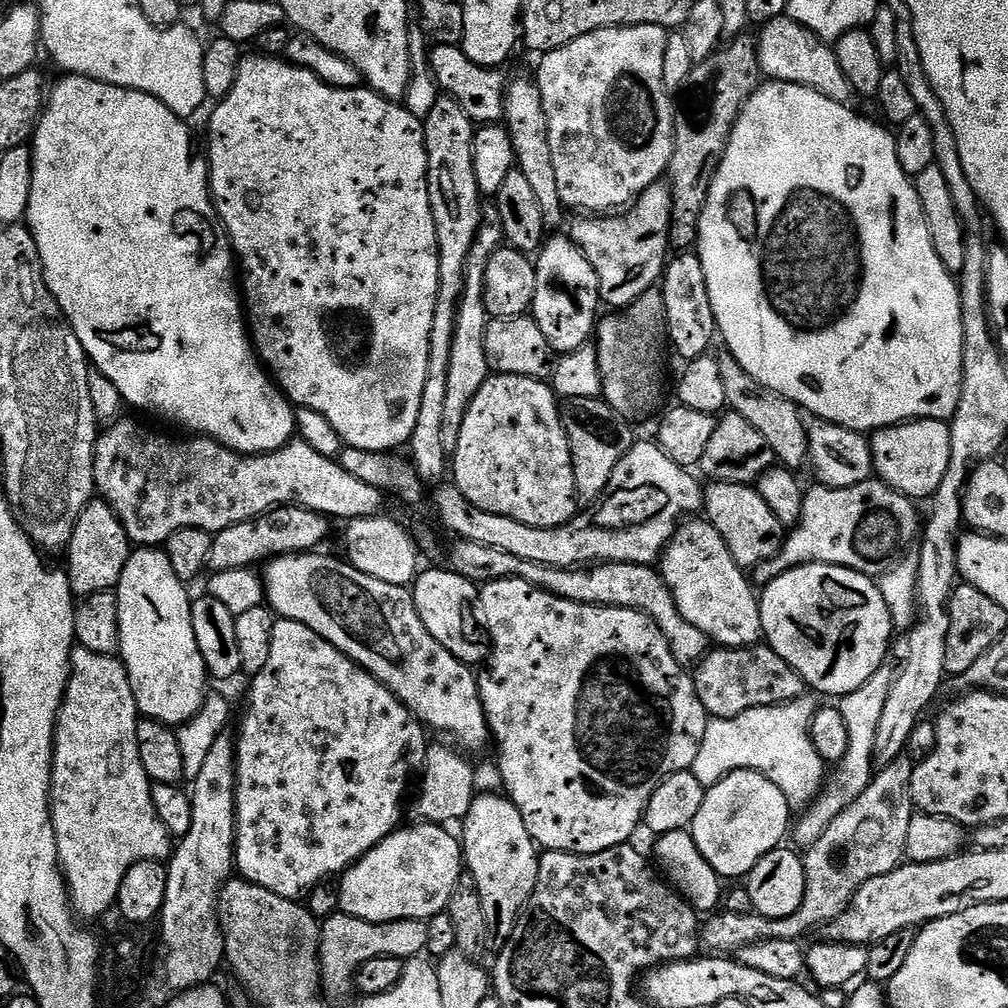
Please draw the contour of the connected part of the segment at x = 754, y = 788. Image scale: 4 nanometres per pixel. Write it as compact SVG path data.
M739 768L705 791L702 810L698 810L698 818L694 818L690 833L720 877L744 878L762 857L785 843L784 835L787 832L789 835L793 819L788 804L791 804L790 797L769 776L749 768Z

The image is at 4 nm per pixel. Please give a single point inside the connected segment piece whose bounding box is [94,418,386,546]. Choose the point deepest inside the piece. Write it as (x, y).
(156, 485)

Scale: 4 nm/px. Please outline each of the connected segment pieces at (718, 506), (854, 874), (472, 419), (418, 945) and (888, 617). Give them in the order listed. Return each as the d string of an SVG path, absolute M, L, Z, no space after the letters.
M712 482L704 488L703 515L722 534L722 542L734 554L734 562L745 570L755 570L767 560L773 560L784 547L786 527L778 520L763 494L752 484Z
M873 779L868 789L854 803L846 806L846 810L842 810L842 814L838 814L838 818L834 818L828 829L807 849L808 889L804 895L802 906L797 912L781 920L771 920L762 915L753 914L751 911L748 911L749 913L717 911L703 921L703 947L716 954L736 954L747 944L756 944L760 940L800 940L811 928L819 929L829 920L835 920L848 909L848 904L854 898L854 894L863 884L870 882L870 878L890 874L895 868L899 868L901 864L905 863L910 822L914 815L914 805L911 799L911 783L891 784L888 780Z
M489 375L466 414L460 444L450 460L455 488L462 490L478 510L490 510L490 514L502 514L514 518L514 522L526 522L526 526L560 528L570 523L578 515L578 497L572 447L560 417L560 405L551 383L521 376Z
M338 911L320 926L320 974L329 1001L344 1000L357 987L357 976L364 963L383 956L416 958L428 947L429 925L422 920L395 920L385 924L366 922Z
M801 564L800 567L792 568L789 572L777 576L763 591L759 597L759 602L767 647L775 650L782 658L786 658L786 662L790 662L790 666L794 666L794 670L804 680L809 689L817 688L818 691L825 692L828 696L839 698L858 690L863 684L867 683L871 676L885 667L884 659L888 656L888 643L892 640L894 614L888 609L886 598L880 592L879 583L873 577L862 574L853 568L843 568L837 564Z

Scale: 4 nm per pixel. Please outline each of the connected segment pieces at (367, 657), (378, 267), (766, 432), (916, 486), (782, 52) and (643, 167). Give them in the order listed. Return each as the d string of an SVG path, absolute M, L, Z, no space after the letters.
M320 550L295 552L289 556L278 556L267 561L266 567L262 572L262 579L266 600L272 611L276 613L277 617L293 620L294 622L302 622L302 626L310 626L310 630L314 630L314 634L318 634L326 642L330 642L339 652L346 654L352 659L358 667L365 668L378 683L388 687L411 710L413 717L419 720L425 729L431 730L433 733L435 733L434 731L452 732L453 738L457 740L455 743L457 745L465 744L465 746L460 745L465 749L482 747L487 740L490 740L490 733L488 730L488 719L480 701L480 685L477 677L475 675L472 677L473 669L469 665L463 664L458 658L454 658L454 654L450 654L450 650L446 650L446 646L442 646L442 642L438 642L434 638L434 634L430 634L430 630L426 628L416 609L416 603L411 591L403 584L378 582L378 578L370 578L370 574L362 574L362 570L358 570L355 566L348 563L347 559L340 557L339 560L336 556L323 556L322 553L323 551Z
M245 55L245 56L244 56L244 57L243 57L243 59L241 59L241 61L240 61L240 69L239 69L239 70L238 70L238 78L237 78L237 79L236 79L236 81L235 81L235 82L234 82L234 90L230 90L230 94L226 94L226 98L225 98L225 99L224 99L224 100L222 100L222 101L219 101L219 103L217 103L217 104L216 104L216 105L215 105L215 107L216 107L216 109L214 109L214 110L213 110L213 112L212 112L212 121L210 121L210 122L209 122L209 124L208 124L208 148L207 148L207 147L206 147L206 155L207 155L207 157L208 157L208 179L209 179L209 181L210 181L210 187L211 187L211 189L212 189L212 202L213 202L213 204L215 204L215 206L216 206L216 213L218 213L218 214L219 214L219 215L220 215L220 218L221 218L221 220L223 220L223 221L224 221L224 226L225 226L225 229L226 229L226 231L227 231L227 233L228 233L228 239L229 239L229 241L230 241L230 243L231 243L231 245L232 245L232 250L233 250L233 253L234 253L234 256L235 256L235 259L236 259L236 260L237 260L237 261L238 261L238 268L239 268L239 271L240 271L240 272L241 272L241 273L242 273L242 300L243 300L243 303L244 303L244 304L245 304L245 305L246 305L246 323L247 323L247 325L248 325L248 327L249 327L249 329L250 329L250 339L251 339L251 341L252 341L252 343L253 343L253 345L254 345L254 347L255 347L255 349L256 349L256 351L257 351L257 353L258 353L258 356L259 356L259 359L260 359L260 360L261 360L261 361L262 361L262 363L263 363L263 365L264 365L264 367L265 367L265 369L267 369L267 371L268 371L268 372L269 372L269 373L271 373L271 375L272 375L272 376L273 376L273 377L274 377L274 380L275 380L275 383L276 383L276 384L277 384L277 385L278 385L278 387L279 387L279 389L280 389L280 391L281 391L281 392L283 392L283 393L284 393L284 395L285 395L285 396L287 396L287 397L288 397L288 399L289 399L289 401L291 401L291 403L292 403L292 404L293 404L293 405L296 405L296 406L299 406L299 407L302 407L302 408L309 408L309 409L310 409L310 410L318 410L318 414L323 414L323 416L324 416L324 417L326 417L326 418L327 418L327 420L328 420L328 421L329 421L329 422L330 422L330 426L334 426L334 430L338 430L338 434L339 434L339 435L340 435L340 438L341 438L341 441L343 441L343 443L344 443L344 444L345 444L345 445L347 445L347 447L350 447L350 448L357 448L357 449L358 449L358 450L366 450L366 451L367 451L367 452L392 452L392 451L393 451L393 450L396 450L396 449L399 449L399 448L396 448L396 447L398 447L398 446L399 446L399 444L404 444L404 445L407 445L407 444L408 444L408 443L409 443L409 441L411 441L411 438L412 438L412 435L413 435L413 434L414 434L414 428L415 428L415 427L416 427L416 426L418 426L418 410L419 410L419 409L421 409L421 407L422 407L422 392L423 392L423 391L424 391L424 390L426 390L426 374L427 374L427 373L428 373L428 367L429 367L429 366L430 366L430 326L434 326L434 306L435 306L435 305L436 305L436 303L437 303L437 302L438 302L438 266L439 266L439 265L440 265L440 259L439 259L439 258L438 258L438 246L437 246L437 245L436 245L436 227L435 227L435 226L434 226L434 214L433 214L433 213L432 213L432 203L431 203L431 202L430 202L430 194L429 194L429 193L428 193L428 155L427 155L427 154L426 154L426 146L425 146L425 145L424 145L424 126L423 126L423 123L422 123L422 120L421 120L421 117L418 117L418 116L416 116L416 115L415 115L415 114L414 114L414 113L413 113L413 112L412 112L412 111L410 111L410 110L409 110L409 108L407 108L407 107L406 107L406 106L405 106L405 105L404 105L404 104L403 104L403 103L400 103L400 102L397 102L397 101L394 101L394 100L387 100L387 98L385 98L385 97L384 97L384 96L379 96L379 94L377 94L377 92L374 92L374 91L372 91L372 89L371 89L371 88L369 88L369 87L367 87L367 86L361 86L361 87L359 87L359 88L332 88L332 87L330 87L330 85L328 85L328 84L327 84L327 83L326 83L326 82L322 82L322 81L321 81L321 80L320 80L320 79L319 79L319 78L318 78L318 77L317 77L317 76L316 76L316 75L314 75L314 73L312 73L312 72L311 72L311 71L310 71L310 70L306 70L306 69L305 69L305 68L299 68L299 67L298 67L298 66L294 66L294 65L293 65L293 64L290 64L290 63L288 63L288 61L287 61L287 59L284 59L284 58L279 58L279 59L280 59L280 60L275 60L275 58L274 58L274 57L272 57L272 56L248 56L248 55Z
M730 354L719 357L720 369L722 370L722 386L726 389L728 408L733 412L742 414L758 434L762 434L765 445L770 449L771 455L783 467L791 470L799 470L803 464L807 465L810 460L808 453L809 425L804 425L805 417L802 415L800 405L788 400L782 394L762 386L733 358Z
M910 420L871 433L875 475L913 502L927 501L942 486L950 466L952 429L946 420Z
M786 14L763 25L759 32L760 36L756 40L758 62L761 73L768 80L781 80L813 88L818 90L818 94L826 94L826 98L839 104L851 101L853 88L842 72L842 66L838 66L835 47L829 41L820 40L806 26L794 22Z
M630 26L629 28L603 28L590 34L582 34L582 38L574 38L574 42L566 42L553 52L543 53L539 57L540 65L536 68L534 79L542 94L542 106L548 123L550 138L550 154L554 158L554 175L558 182L558 198L562 198L565 209L577 208L580 214L612 214L624 210L635 202L642 193L655 181L667 173L668 163L674 154L676 141L676 113L674 100L662 82L662 57L666 54L666 42L669 33L658 26Z

